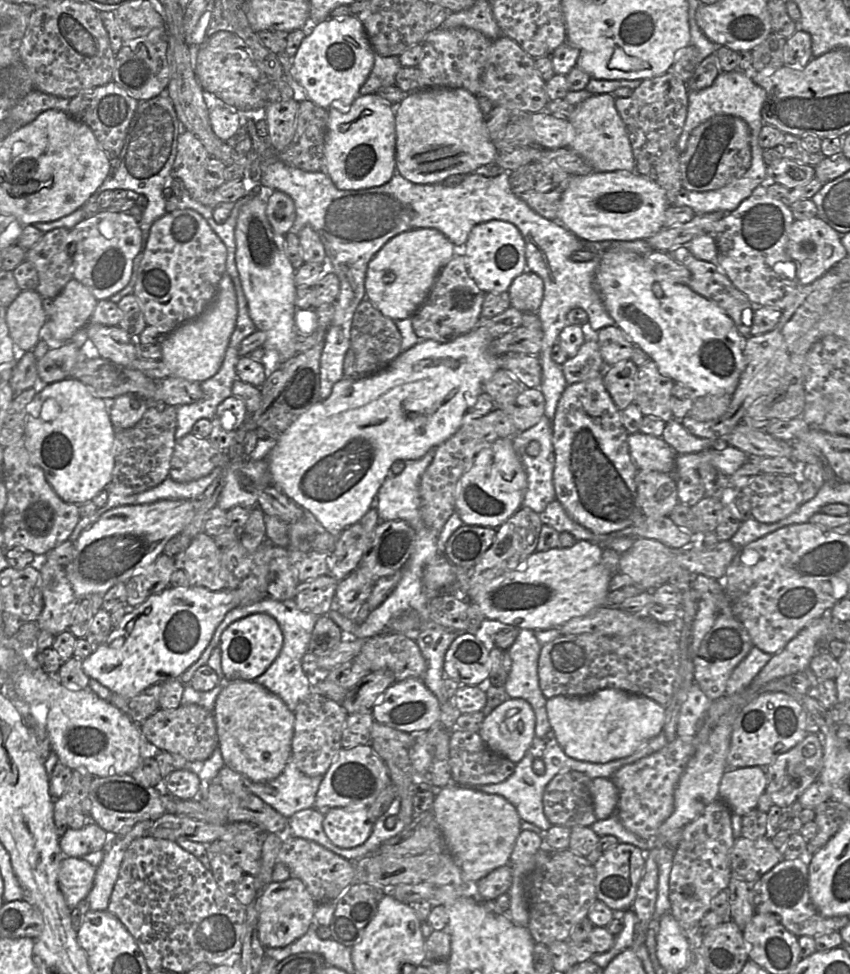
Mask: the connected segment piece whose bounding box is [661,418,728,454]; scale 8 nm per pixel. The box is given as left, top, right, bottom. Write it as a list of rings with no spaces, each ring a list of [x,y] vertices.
[[[671,419],[665,422],[661,438],[671,446],[677,454],[695,453],[704,449],[723,449],[728,444],[722,439],[709,439],[694,436],[681,424],[680,420]]]

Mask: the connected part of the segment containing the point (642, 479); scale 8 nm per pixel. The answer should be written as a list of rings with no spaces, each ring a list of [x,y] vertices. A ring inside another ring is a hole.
[[[638,470],[635,476],[640,510],[645,517],[659,519],[669,516],[679,503],[677,477],[673,473]]]

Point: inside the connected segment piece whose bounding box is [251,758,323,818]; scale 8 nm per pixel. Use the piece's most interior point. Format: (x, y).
(292, 790)

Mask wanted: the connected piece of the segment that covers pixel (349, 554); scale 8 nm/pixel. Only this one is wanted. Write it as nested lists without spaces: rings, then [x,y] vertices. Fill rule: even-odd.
[[[369,510],[356,523],[345,528],[338,536],[328,558],[328,574],[338,582],[359,565],[374,529],[380,522],[378,511]]]

